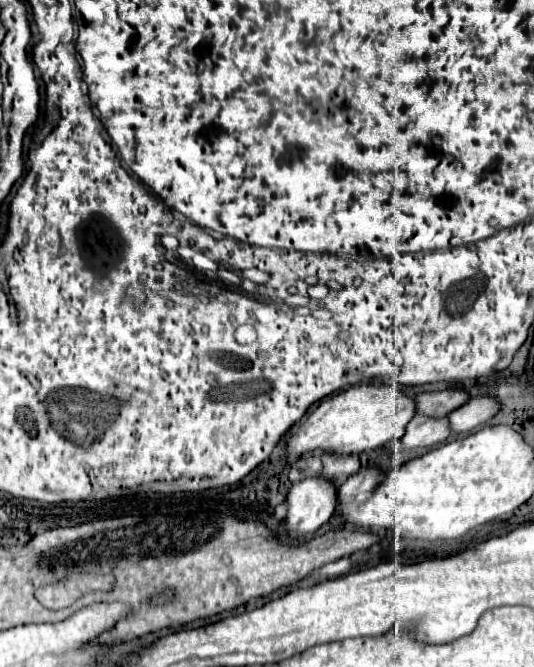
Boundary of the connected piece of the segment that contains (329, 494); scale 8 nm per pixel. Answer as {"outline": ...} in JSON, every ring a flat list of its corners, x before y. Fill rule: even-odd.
{"outline":[[306,478,306,482,294,484,288,494,288,514,286,514,286,528,290,532,290,538,314,534,322,524,330,520,334,508,336,508,336,486,330,486,330,482,322,482,322,478]]}

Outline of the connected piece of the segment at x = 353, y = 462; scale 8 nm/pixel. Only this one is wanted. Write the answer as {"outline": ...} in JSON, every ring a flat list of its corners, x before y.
{"outline":[[322,454,322,476,340,486,350,474,360,470,360,460,356,454,350,458,338,458,338,454]]}

